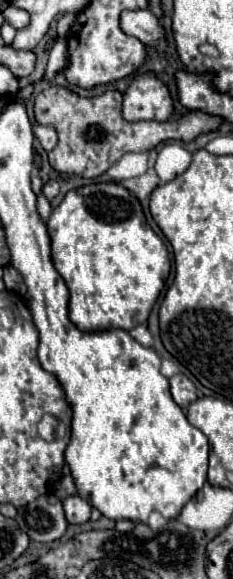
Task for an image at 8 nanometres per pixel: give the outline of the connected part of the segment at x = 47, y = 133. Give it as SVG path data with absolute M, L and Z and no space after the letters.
M37 126L37 128L35 128L35 134L37 134L37 138L41 140L43 150L49 152L49 150L55 148L55 144L57 144L57 134L55 134L53 128L49 128L49 126Z

